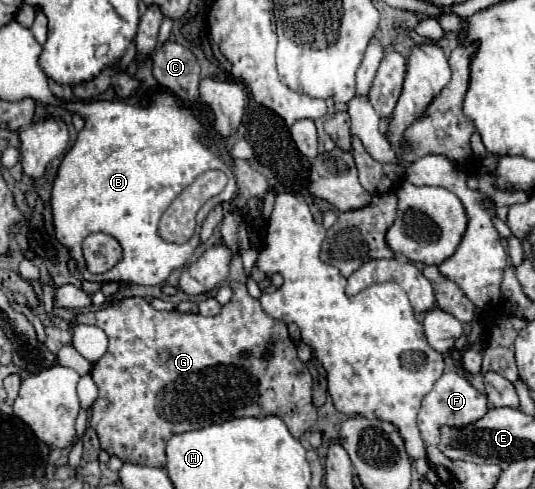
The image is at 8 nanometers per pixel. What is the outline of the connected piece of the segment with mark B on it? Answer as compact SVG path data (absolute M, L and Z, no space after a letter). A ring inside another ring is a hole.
M158 90L150 96L148 106L130 106L124 102L76 102L74 114L80 114L84 118L84 128L78 134L78 140L64 156L58 176L54 180L52 188L52 216L54 216L54 230L56 238L70 248L74 260L78 262L78 270L82 272L84 280L92 282L134 282L144 286L156 286L162 284L172 270L180 270L186 260L194 254L194 250L200 244L200 224L204 216L220 202L230 202L238 194L236 178L232 178L232 168L224 158L220 158L216 152L212 152L204 144L204 134L208 134L210 120L196 108L196 106L184 106L172 92ZM208 170L222 170L228 176L226 188L210 198L196 214L196 232L186 244L170 244L164 242L158 236L158 222L164 210L172 204L172 200L190 186L200 174ZM92 232L104 232L114 236L122 246L122 259L111 270L103 274L90 274L82 256L82 240Z

